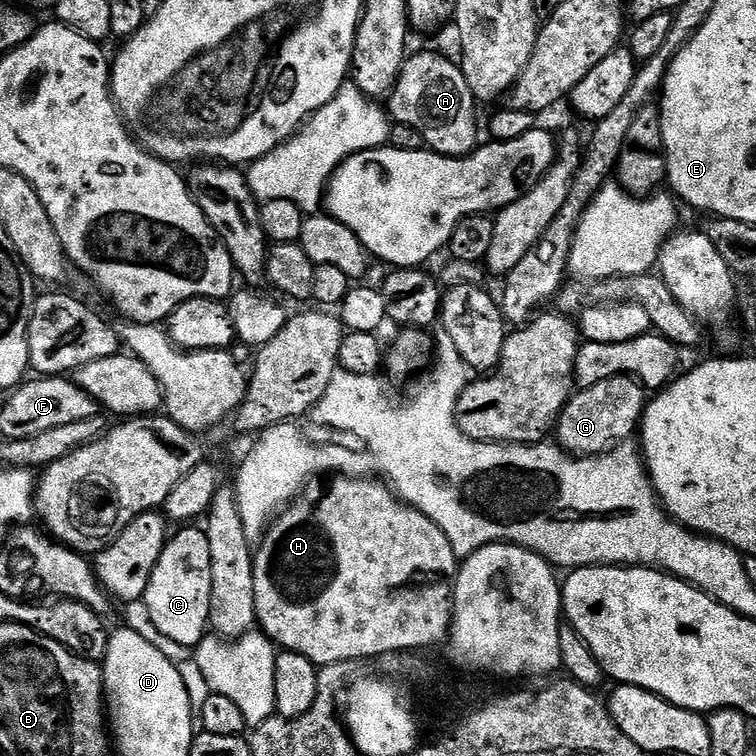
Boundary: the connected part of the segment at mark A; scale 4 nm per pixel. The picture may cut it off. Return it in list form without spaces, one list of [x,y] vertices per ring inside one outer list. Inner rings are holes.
[[[436,52],[409,55],[392,88],[392,95],[387,97],[386,108],[395,123],[418,130],[425,145],[439,156],[468,156],[481,143],[480,132],[476,129],[478,101],[472,97],[455,59],[447,60]]]

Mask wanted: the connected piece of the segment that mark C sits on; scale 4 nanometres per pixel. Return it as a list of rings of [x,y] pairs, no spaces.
[[[184,526],[176,537],[164,545],[162,554],[150,574],[150,582],[142,597],[152,624],[160,636],[172,644],[195,649],[204,639],[208,628],[208,603],[210,602],[210,546],[203,531],[196,526]]]

